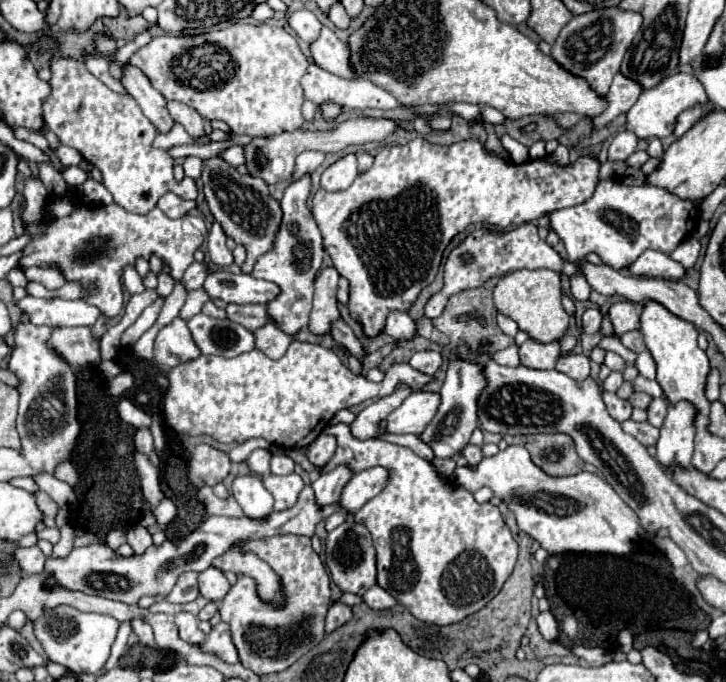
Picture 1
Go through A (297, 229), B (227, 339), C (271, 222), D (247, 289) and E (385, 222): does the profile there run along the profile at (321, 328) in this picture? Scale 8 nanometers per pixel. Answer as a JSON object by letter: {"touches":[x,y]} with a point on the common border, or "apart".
{"A":{"touches":[312,297]},"B":"apart","C":"apart","D":"apart","E":{"touches":[336,270]}}

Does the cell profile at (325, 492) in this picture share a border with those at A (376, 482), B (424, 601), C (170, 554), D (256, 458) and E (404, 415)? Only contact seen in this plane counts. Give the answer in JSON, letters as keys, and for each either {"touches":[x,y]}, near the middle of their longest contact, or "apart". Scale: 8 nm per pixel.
{"A":{"touches":[343,488]},"B":{"touches":[337,467]},"C":{"touches":[315,498]},"D":"apart","E":"apart"}

